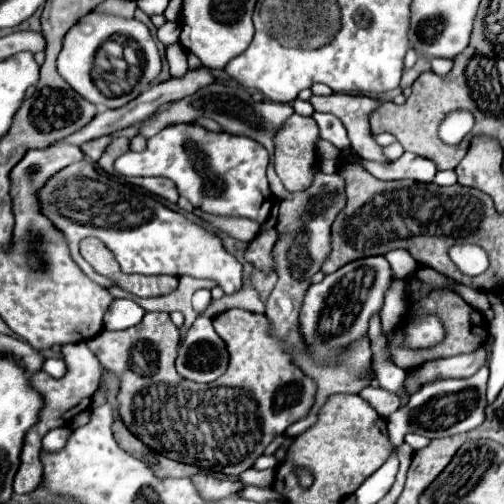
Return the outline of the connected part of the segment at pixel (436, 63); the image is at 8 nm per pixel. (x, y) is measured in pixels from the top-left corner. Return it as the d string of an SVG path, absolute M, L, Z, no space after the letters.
M433 58L431 60L431 70L439 76L445 76L447 72L451 72L453 68L453 60L443 60L443 58Z

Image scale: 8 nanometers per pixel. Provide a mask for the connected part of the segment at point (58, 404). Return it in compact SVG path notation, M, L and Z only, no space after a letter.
M77 342L65 344L61 348L63 359L67 364L67 374L59 380L51 378L47 372L37 372L31 376L31 386L35 386L35 390L43 396L43 408L39 410L39 420L37 424L27 432L25 440L23 440L23 448L21 448L21 462L39 462L39 450L41 450L41 440L43 436L59 426L67 426L67 422L73 420L75 414L79 414L81 410L87 410L91 404L91 398L97 390L97 382L99 382L99 372L101 372L101 364L99 360L91 354L91 350L85 346L85 342Z

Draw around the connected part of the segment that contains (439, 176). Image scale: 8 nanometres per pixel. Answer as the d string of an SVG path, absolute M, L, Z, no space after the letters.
M455 170L438 171L433 180L439 186L451 186L457 183Z

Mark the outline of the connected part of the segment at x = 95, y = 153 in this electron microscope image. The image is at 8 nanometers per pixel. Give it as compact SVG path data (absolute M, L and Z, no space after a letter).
M107 136L107 138L97 138L97 140L91 140L91 142L85 142L85 144L79 146L79 148L81 148L81 152L85 154L85 158L87 158L89 162L97 162L109 142L111 142L111 138Z

